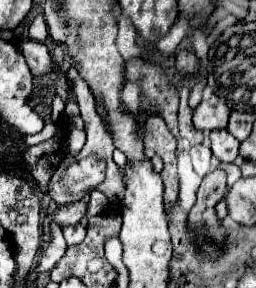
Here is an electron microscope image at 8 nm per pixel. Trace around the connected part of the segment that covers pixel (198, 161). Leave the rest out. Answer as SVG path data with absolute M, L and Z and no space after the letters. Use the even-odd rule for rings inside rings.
M199 144L199 146L193 146L189 150L191 154L191 162L193 162L193 168L195 172L203 178L205 174L209 174L211 170L211 148L209 144Z

